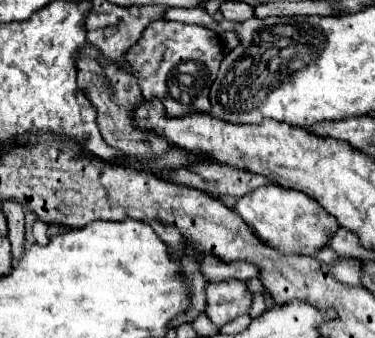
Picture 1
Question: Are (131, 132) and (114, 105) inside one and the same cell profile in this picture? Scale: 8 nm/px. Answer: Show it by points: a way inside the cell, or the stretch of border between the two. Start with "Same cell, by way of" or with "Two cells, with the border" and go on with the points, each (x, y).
Same cell, by way of (121, 118)

